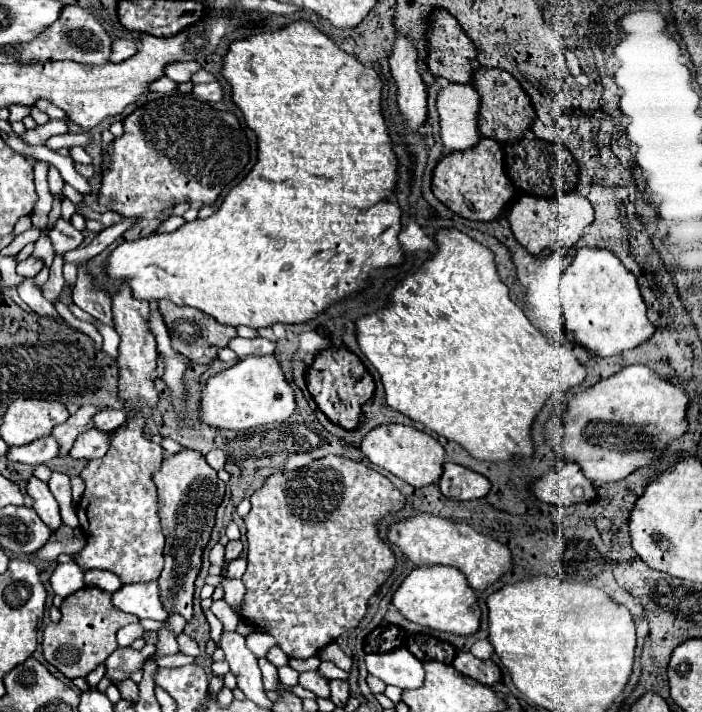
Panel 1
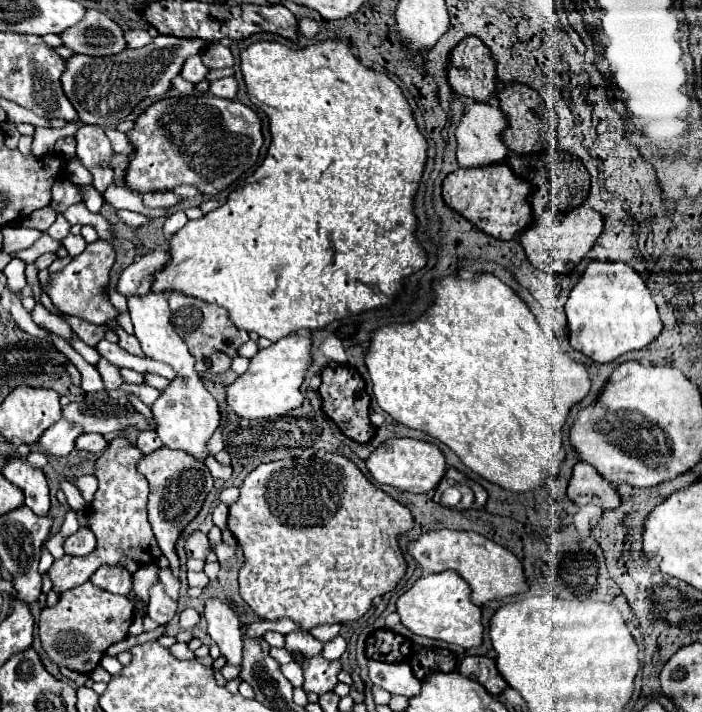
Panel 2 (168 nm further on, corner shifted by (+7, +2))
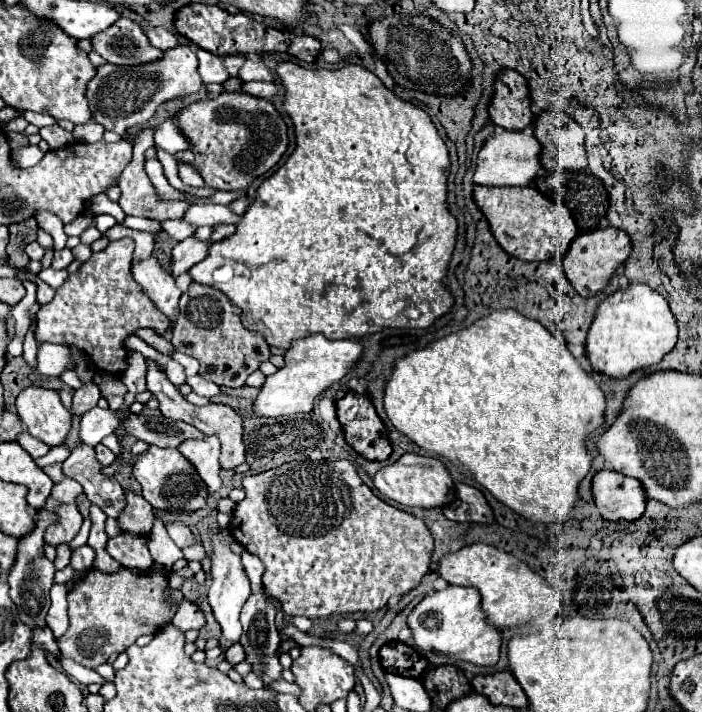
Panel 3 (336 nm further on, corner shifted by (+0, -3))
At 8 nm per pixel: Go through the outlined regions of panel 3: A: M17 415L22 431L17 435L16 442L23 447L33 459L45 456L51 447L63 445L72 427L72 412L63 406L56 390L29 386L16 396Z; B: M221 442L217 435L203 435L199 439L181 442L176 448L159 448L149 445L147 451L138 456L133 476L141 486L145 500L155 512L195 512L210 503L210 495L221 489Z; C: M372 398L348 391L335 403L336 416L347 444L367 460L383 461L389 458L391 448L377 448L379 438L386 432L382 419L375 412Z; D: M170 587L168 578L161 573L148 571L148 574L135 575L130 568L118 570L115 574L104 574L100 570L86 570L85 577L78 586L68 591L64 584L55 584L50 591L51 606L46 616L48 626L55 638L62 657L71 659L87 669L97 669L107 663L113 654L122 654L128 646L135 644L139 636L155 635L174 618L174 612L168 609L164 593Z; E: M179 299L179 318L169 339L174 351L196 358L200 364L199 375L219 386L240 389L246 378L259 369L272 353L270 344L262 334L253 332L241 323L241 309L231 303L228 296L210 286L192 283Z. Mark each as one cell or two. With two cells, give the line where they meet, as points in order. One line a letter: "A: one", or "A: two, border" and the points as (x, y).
A: two, border (23, 430), (37, 437), (50, 447)
B: two, border (175, 449), (192, 464), (210, 494)
C: one
D: two, border (68, 591), (66, 593), (68, 626), (58, 639)
E: one

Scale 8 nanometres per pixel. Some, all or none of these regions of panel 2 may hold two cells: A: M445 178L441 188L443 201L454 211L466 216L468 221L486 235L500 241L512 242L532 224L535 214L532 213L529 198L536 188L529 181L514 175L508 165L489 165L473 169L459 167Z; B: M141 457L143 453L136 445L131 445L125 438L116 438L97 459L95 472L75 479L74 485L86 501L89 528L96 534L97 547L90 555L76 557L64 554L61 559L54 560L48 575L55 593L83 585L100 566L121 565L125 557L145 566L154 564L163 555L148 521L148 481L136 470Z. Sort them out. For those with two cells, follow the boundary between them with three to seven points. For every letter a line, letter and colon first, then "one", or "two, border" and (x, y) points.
A: one
B: two, border (93, 473), (98, 484), (93, 500), (88, 508)

